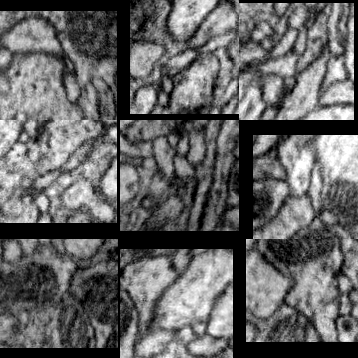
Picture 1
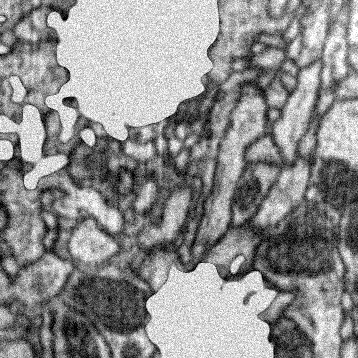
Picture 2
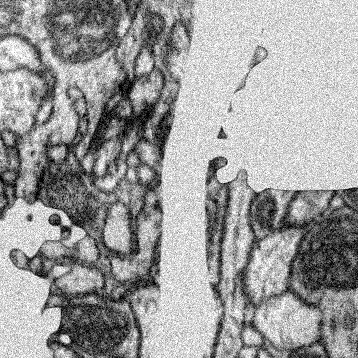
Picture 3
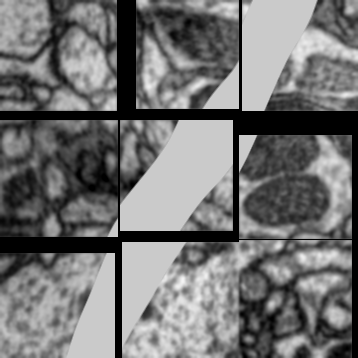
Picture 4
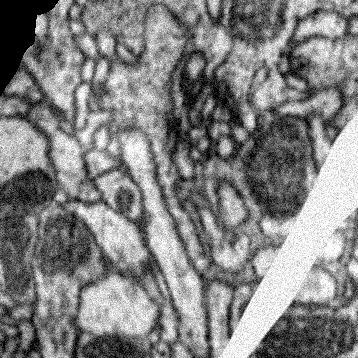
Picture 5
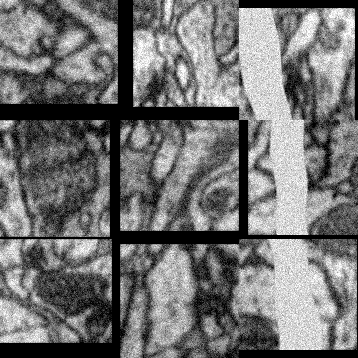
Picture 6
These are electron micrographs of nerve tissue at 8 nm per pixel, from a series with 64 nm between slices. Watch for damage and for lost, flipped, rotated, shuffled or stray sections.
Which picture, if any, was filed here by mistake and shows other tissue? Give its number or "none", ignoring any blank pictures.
4

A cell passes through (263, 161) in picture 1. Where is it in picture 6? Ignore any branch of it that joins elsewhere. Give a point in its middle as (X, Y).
(314, 160)

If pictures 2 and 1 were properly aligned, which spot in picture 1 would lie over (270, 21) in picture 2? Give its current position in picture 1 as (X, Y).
(275, 19)

